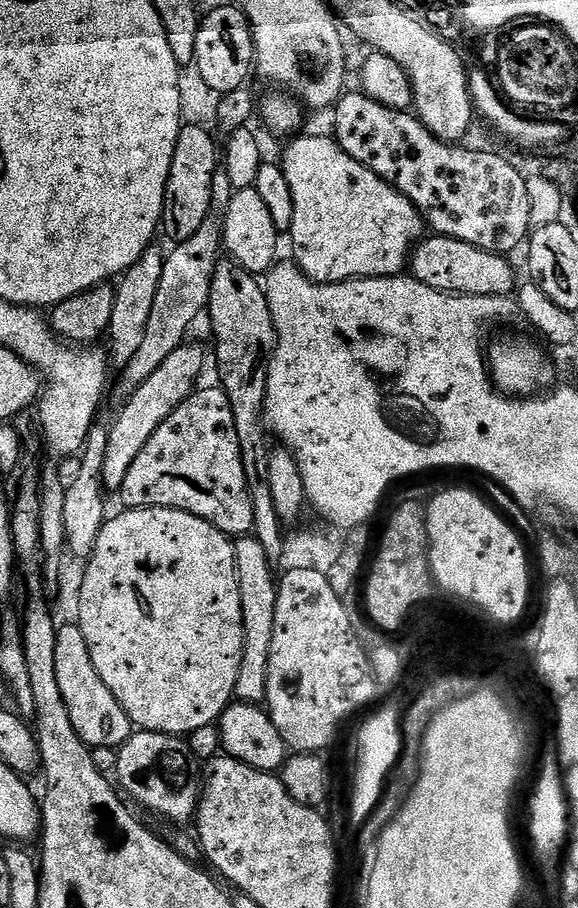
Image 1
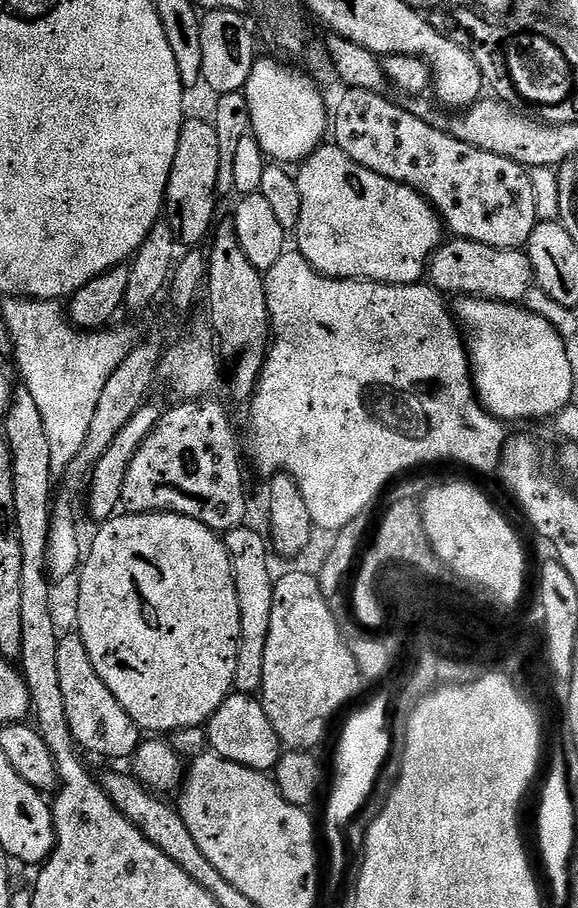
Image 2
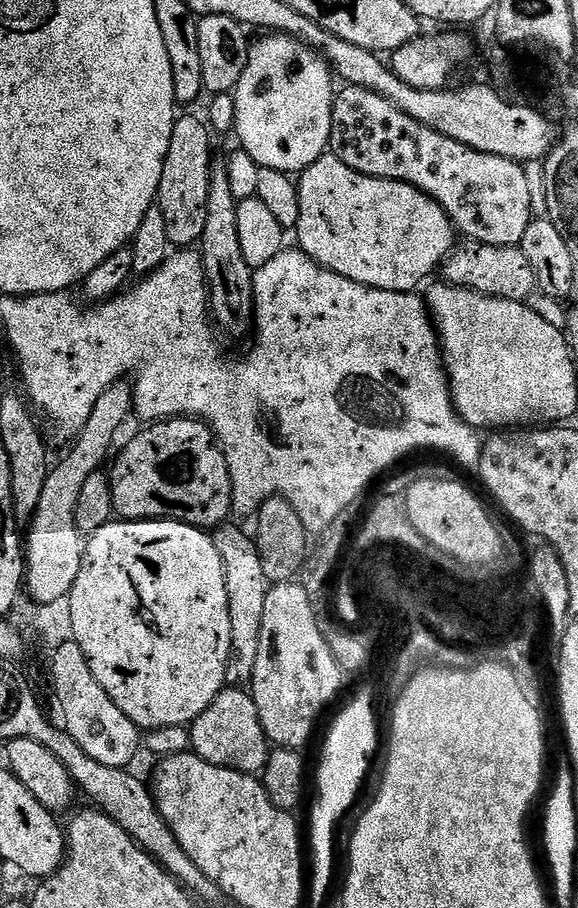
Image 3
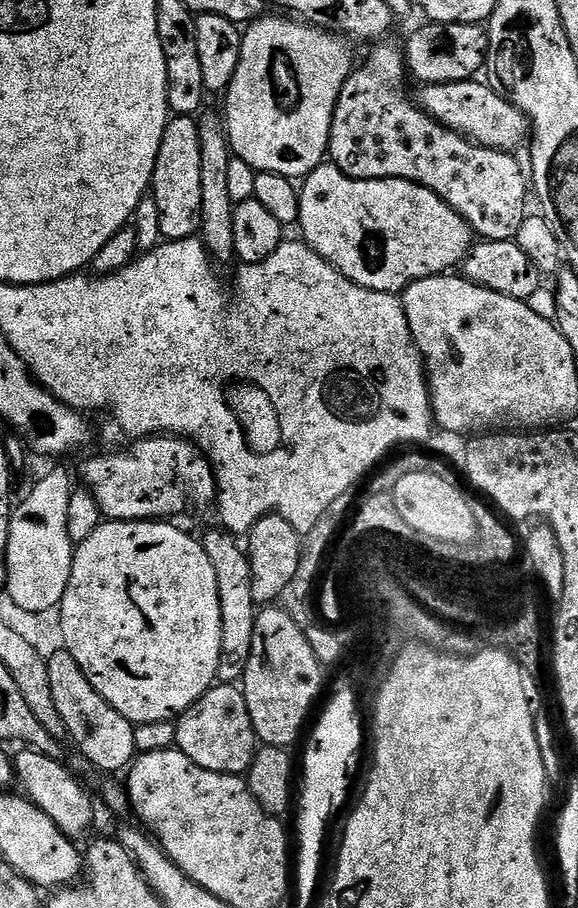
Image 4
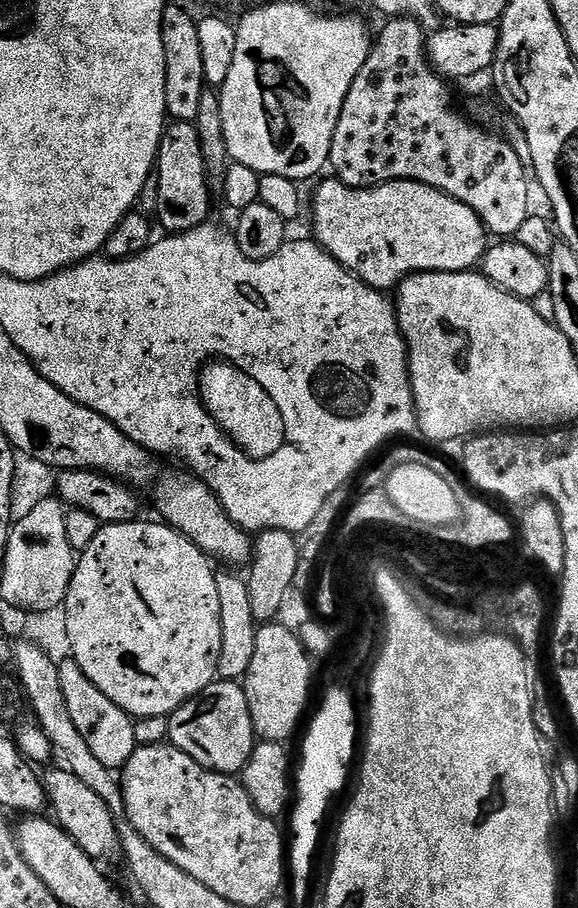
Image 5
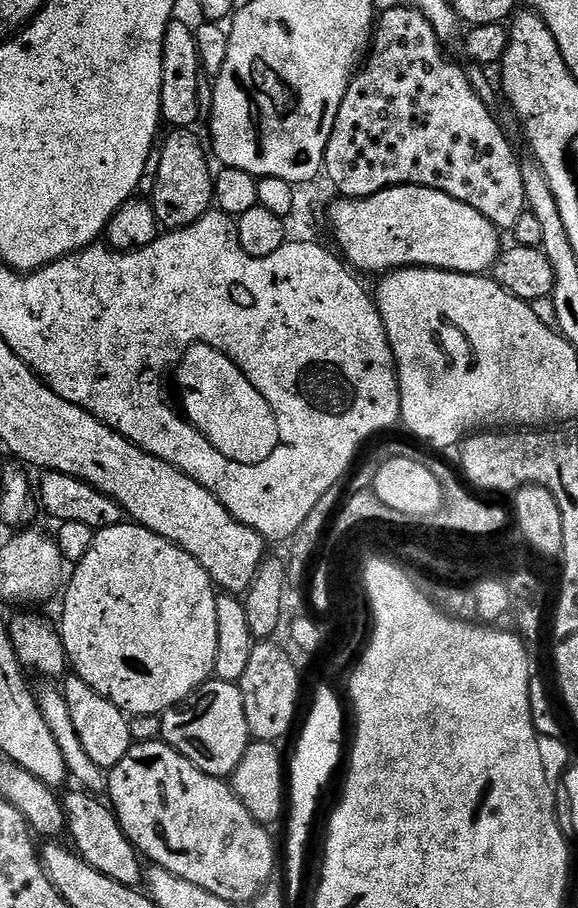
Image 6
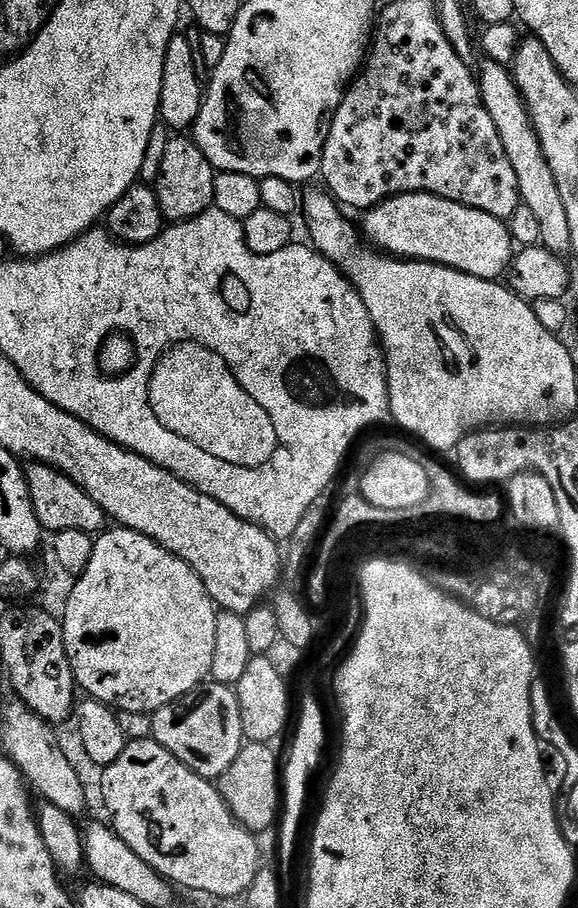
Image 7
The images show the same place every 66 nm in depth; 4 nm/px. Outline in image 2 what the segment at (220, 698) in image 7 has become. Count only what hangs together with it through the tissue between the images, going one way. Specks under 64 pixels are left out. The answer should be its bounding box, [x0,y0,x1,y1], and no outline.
[206,693,282,772]

